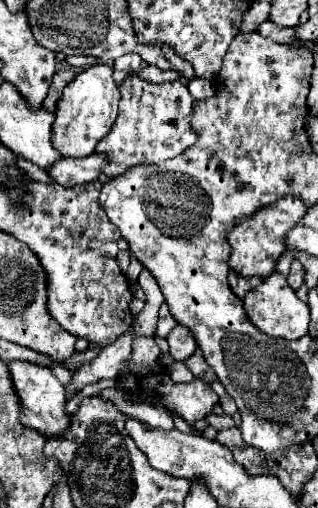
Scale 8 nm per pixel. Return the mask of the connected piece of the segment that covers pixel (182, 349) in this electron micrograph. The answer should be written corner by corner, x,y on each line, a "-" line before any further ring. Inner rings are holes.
183,326
173,328
167,336
167,342
169,342
169,354
181,362
187,360
187,356
191,356
191,352
195,352
195,348
197,348
191,332
187,332
187,328
183,328

